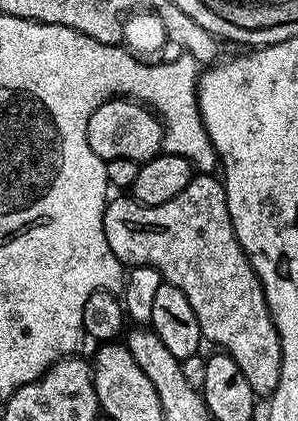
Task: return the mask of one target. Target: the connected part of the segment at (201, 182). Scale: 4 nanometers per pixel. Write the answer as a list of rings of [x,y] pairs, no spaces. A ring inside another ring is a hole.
[[[192,176],[189,187],[185,187],[177,199],[169,199],[169,203],[160,205],[141,205],[130,196],[119,195],[116,201],[115,198],[108,200],[107,210],[103,212],[103,226],[113,255],[117,255],[124,266],[153,267],[166,284],[177,287],[177,291],[189,299],[189,307],[193,307],[193,315],[197,315],[197,323],[203,332],[203,341],[212,341],[216,350],[231,356],[233,363],[241,367],[241,375],[245,375],[249,387],[253,387],[256,398],[267,399],[277,391],[281,379],[279,332],[265,303],[259,277],[235,234],[227,206],[227,192],[218,176]]]

